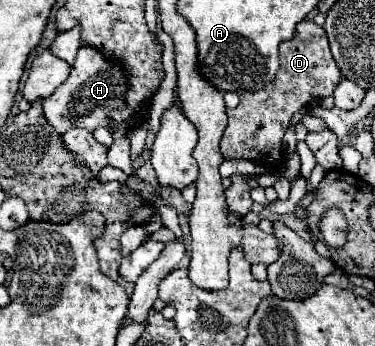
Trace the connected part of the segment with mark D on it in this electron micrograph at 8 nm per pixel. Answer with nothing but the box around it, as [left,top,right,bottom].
[221,19,341,169]

